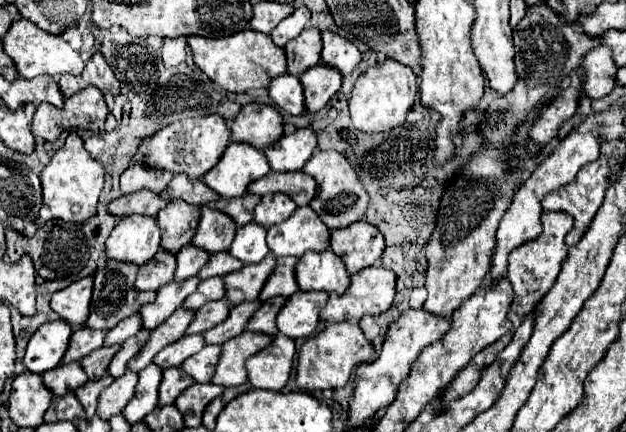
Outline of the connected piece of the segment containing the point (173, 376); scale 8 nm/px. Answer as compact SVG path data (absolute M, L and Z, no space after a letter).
M167 368L163 372L163 380L159 386L159 408L161 406L169 406L175 402L175 398L193 384L193 380L189 380L189 376L185 376L181 372L181 368Z

